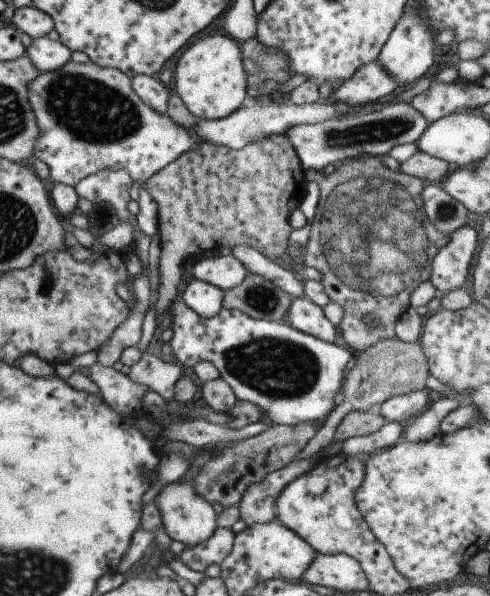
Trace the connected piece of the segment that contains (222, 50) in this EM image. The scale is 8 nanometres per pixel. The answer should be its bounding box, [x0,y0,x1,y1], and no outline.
[173,33,247,120]

